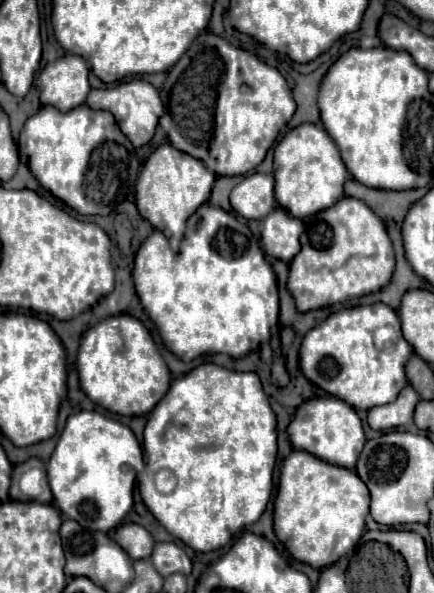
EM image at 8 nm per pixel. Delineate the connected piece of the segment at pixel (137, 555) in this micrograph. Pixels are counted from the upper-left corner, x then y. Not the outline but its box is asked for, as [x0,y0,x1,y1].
[114,523,154,559]

